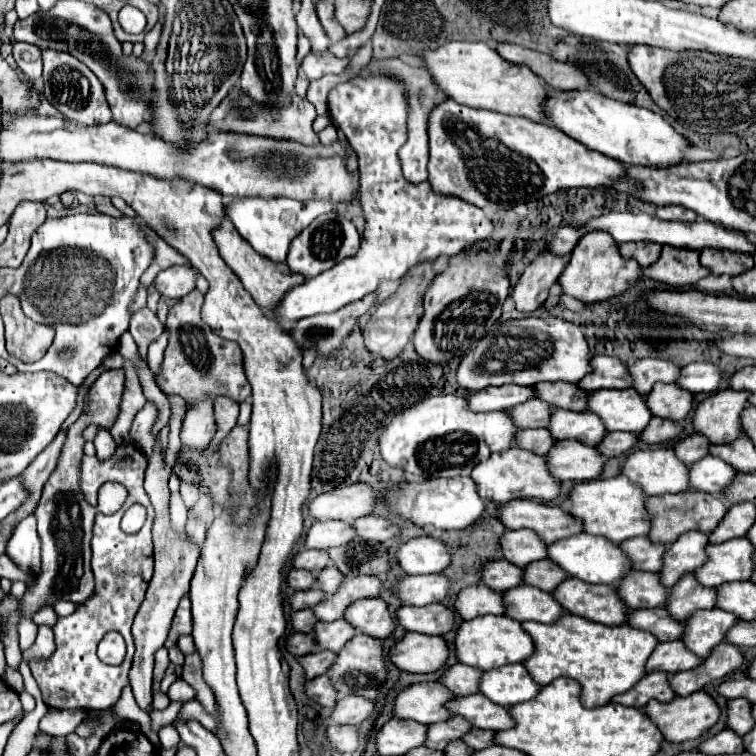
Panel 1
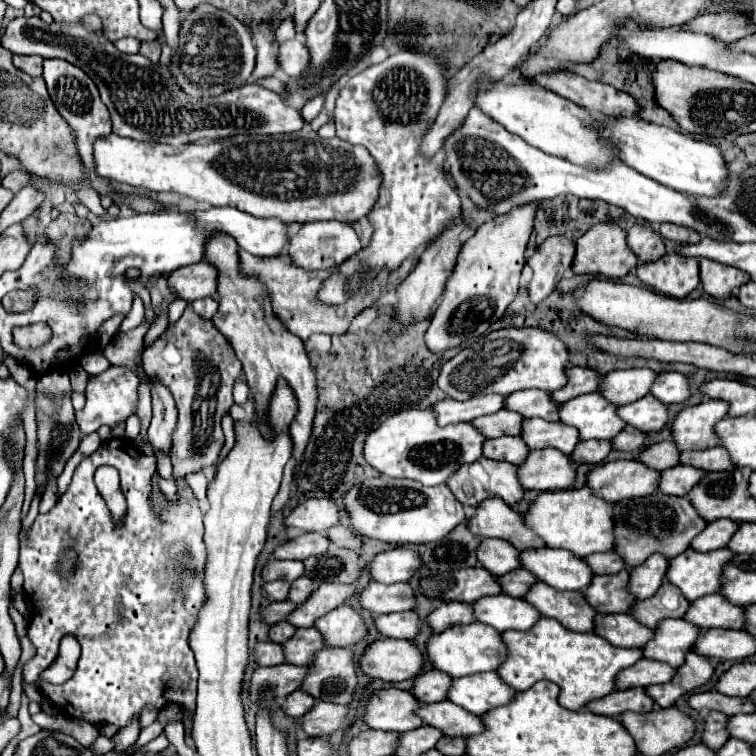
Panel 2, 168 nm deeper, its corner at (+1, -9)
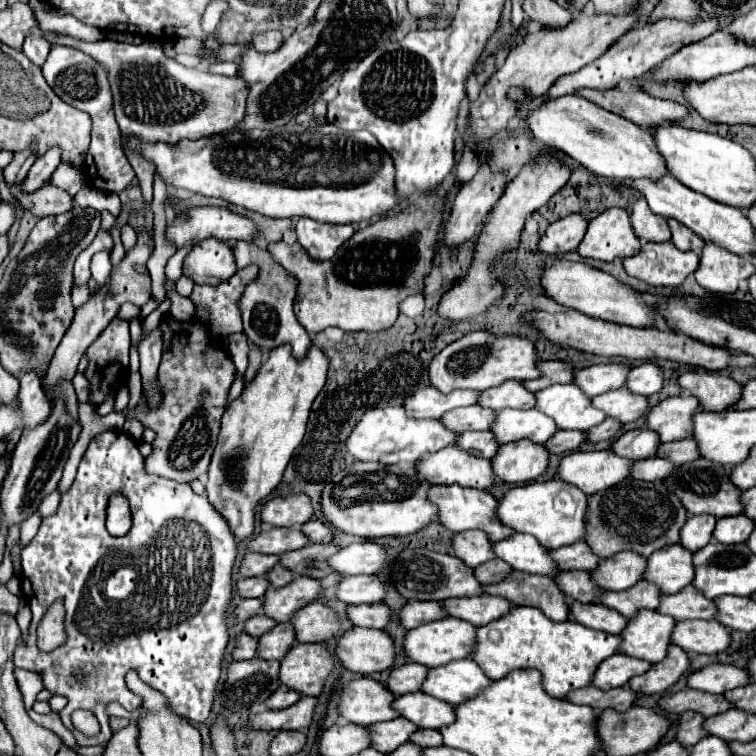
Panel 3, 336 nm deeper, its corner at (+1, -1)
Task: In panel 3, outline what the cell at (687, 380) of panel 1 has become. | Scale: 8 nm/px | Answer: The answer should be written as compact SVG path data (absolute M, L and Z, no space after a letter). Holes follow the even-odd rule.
M643 363L631 369L631 375L627 377L627 383L625 383L625 387L631 389L633 393L647 395L647 397L653 393L659 393L663 385L665 385L663 369L655 363Z

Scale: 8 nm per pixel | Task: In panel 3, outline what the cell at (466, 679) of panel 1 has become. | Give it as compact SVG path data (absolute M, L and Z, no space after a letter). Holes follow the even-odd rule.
M405 663L403 667L395 667L391 677L387 679L387 687L395 695L405 695L405 693L415 693L421 691L423 681L427 679L429 669L419 663Z

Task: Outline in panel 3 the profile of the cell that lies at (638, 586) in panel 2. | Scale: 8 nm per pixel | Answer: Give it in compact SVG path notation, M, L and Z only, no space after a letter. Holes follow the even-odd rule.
M621 551L615 559L605 559L603 567L591 571L599 587L607 591L625 591L643 581L647 571L647 559L635 551Z

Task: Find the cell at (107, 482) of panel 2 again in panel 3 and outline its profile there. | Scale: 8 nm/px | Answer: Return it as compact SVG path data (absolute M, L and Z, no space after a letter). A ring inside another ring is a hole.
M111 495L107 507L107 531L111 535L125 535L131 529L131 509L123 495Z

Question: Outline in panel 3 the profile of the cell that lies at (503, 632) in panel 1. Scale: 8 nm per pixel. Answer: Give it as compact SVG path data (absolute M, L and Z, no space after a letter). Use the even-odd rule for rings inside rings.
M447 617L447 619L431 621L431 623L425 623L417 629L407 631L403 647L405 647L405 653L409 655L411 661L427 665L427 667L441 667L451 661L471 657L471 653L475 651L475 633L477 633L477 627L473 623L463 621L463 619L455 619L455 617Z

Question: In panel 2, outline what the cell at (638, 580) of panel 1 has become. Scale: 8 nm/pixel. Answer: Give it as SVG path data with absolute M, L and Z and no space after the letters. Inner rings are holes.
M619 571L619 575L595 575L583 595L597 613L627 613L635 601L625 589L627 581L627 571Z

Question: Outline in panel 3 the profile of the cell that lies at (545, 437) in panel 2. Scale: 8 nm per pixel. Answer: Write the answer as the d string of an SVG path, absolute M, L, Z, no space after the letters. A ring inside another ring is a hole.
M499 411L497 413L499 419L495 419L495 437L499 439L499 443L511 443L511 441L521 441L521 439L531 439L535 443L545 445L559 429L555 425L555 421L547 415L543 415L541 411Z

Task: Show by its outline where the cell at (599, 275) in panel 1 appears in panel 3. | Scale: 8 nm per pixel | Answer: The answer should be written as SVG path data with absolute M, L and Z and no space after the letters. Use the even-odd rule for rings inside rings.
M611 207L595 217L577 247L577 253L599 261L613 261L617 257L625 259L639 253L639 239L633 233L629 213L625 209Z

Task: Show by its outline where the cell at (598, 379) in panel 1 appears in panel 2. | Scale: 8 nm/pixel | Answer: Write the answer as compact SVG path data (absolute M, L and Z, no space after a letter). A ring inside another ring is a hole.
M567 367L567 383L559 391L551 393L551 397L559 403L573 399L583 393L593 393L599 391L601 375L589 367Z

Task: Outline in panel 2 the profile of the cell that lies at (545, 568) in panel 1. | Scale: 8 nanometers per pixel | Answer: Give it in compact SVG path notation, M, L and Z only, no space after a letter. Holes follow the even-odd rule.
M515 569L515 571L509 571L507 575L501 575L501 577L495 577L497 583L503 587L503 593L511 595L511 597L523 597L527 593L527 589L537 581L535 575L527 573L525 569Z

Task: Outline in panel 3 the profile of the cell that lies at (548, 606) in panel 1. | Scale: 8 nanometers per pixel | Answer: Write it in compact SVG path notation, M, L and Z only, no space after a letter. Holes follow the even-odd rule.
M487 593L479 595L479 597L445 599L443 603L445 603L445 609L447 609L449 617L471 621L477 627L501 619L503 615L507 615L515 607L509 599L487 595Z

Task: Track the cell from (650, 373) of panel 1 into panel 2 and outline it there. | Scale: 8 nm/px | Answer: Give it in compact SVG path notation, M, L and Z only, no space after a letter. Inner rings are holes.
M649 367L617 369L603 377L603 387L599 387L599 393L615 405L633 403L649 393L655 377L657 373Z

